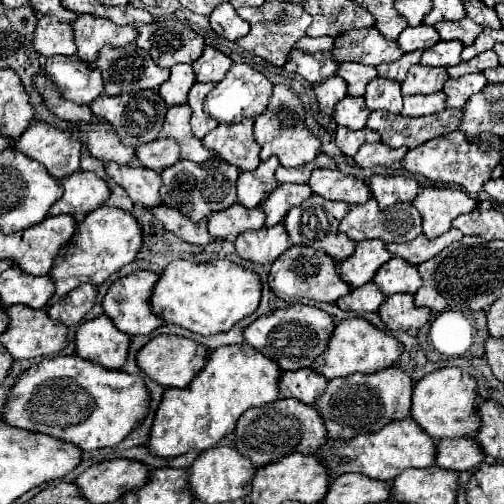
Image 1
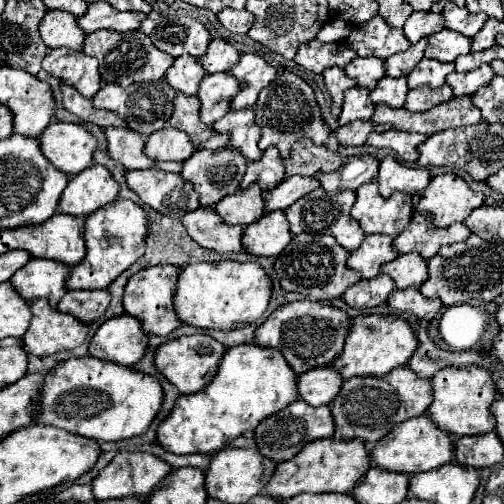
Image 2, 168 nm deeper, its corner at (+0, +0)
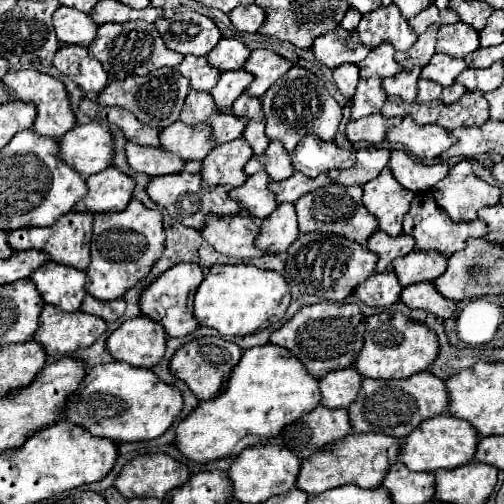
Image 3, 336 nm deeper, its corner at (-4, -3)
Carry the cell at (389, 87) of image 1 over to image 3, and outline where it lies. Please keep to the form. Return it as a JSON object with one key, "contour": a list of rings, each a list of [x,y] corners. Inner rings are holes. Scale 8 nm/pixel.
{"contour":[[[414,67],[412,73],[402,71],[394,77],[384,79],[382,87],[388,97],[400,97],[406,103],[414,103],[418,93],[418,75],[420,75],[420,67]]]}

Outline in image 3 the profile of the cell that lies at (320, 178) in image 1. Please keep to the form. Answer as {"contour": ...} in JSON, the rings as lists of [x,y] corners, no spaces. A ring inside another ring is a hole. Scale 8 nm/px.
{"contour":[[[358,149],[356,163],[344,171],[328,171],[328,177],[338,185],[364,185],[380,175],[380,171],[388,165],[390,151],[388,149]]]}

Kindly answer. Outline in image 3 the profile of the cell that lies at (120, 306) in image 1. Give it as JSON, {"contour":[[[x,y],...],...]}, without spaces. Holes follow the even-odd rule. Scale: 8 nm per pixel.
{"contour":[[[180,263],[176,267],[170,267],[162,275],[158,275],[142,293],[140,293],[140,311],[142,315],[150,317],[152,321],[160,323],[168,337],[186,337],[188,333],[196,331],[198,323],[192,313],[190,299],[196,291],[196,287],[202,283],[204,273],[198,265],[192,263]]]}

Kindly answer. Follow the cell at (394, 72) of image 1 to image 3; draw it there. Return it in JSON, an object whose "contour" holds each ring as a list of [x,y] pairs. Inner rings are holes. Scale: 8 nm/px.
{"contour":[[[428,27],[428,31],[424,31],[408,51],[396,53],[396,61],[402,65],[404,71],[412,71],[416,65],[426,67],[426,63],[434,55],[436,31],[438,31],[438,27]]]}

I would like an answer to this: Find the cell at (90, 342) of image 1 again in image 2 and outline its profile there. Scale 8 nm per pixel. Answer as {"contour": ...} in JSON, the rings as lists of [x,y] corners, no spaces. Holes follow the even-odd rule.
{"contour":[[[122,314],[122,316],[114,316],[110,320],[106,320],[98,332],[94,334],[92,342],[90,342],[90,356],[94,358],[102,358],[102,360],[110,360],[122,366],[132,366],[136,364],[148,350],[148,334],[142,330],[142,324],[138,318]]]}

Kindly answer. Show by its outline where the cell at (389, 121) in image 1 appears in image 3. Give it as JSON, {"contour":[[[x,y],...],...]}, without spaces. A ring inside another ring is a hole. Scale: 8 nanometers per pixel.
{"contour":[[[468,91],[460,97],[460,101],[442,105],[442,103],[404,103],[402,99],[388,97],[388,101],[382,107],[384,117],[412,117],[416,125],[440,125],[446,131],[452,131],[456,127],[482,127],[488,121],[488,101],[480,91]]]}

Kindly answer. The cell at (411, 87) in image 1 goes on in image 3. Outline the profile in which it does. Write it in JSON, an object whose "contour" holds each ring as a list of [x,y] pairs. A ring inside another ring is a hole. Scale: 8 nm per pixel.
{"contour":[[[438,53],[422,69],[420,79],[430,79],[440,83],[442,87],[450,87],[456,81],[456,75],[460,75],[464,69],[466,69],[464,59],[448,59],[448,55]]]}

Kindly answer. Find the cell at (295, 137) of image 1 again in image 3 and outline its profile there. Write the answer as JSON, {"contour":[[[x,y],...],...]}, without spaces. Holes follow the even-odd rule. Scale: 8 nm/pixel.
{"contour":[[[294,65],[282,75],[260,99],[266,115],[266,135],[270,141],[280,141],[288,153],[294,151],[298,141],[306,135],[316,135],[324,141],[332,141],[342,119],[342,109],[334,97],[326,91],[322,81],[312,81],[310,73]]]}

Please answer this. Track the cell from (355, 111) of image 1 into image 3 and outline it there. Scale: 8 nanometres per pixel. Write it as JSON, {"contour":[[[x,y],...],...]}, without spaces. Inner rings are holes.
{"contour":[[[372,77],[372,79],[362,79],[356,95],[352,97],[352,119],[360,119],[372,113],[380,113],[382,103],[386,101],[384,89],[380,85],[382,81]]]}

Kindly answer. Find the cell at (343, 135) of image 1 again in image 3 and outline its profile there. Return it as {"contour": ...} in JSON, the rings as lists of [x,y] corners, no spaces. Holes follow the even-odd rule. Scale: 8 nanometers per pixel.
{"contour":[[[368,115],[362,117],[358,121],[350,121],[346,125],[346,139],[350,143],[358,143],[358,141],[366,141],[370,145],[376,145],[380,141],[384,141],[384,135],[388,131],[390,125],[398,123],[398,119],[386,119],[384,115]]]}

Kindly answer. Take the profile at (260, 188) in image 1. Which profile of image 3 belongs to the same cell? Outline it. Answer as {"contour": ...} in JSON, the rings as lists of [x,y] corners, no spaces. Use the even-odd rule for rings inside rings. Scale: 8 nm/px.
{"contour":[[[272,141],[266,149],[266,155],[260,155],[260,157],[252,157],[244,171],[246,175],[254,175],[256,171],[264,169],[272,181],[282,181],[282,179],[288,179],[294,169],[292,169],[292,163],[290,163],[290,155],[284,151],[282,143],[280,141]]]}

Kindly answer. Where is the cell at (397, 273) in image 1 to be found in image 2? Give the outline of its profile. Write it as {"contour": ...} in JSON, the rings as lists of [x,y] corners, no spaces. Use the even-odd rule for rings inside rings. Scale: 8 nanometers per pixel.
{"contour":[[[400,254],[396,260],[384,264],[382,272],[388,274],[396,282],[396,288],[402,290],[408,286],[420,286],[424,280],[428,280],[428,262],[420,254]]]}

